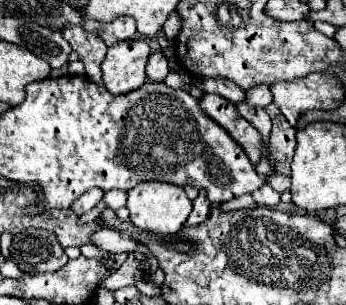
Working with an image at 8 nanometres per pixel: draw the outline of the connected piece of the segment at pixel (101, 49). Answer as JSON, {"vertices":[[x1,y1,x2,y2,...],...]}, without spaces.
{"vertices":[[81,24,77,26,67,26,63,30,63,36,67,38,67,42,71,44,71,48,81,56,87,76,99,84,101,78,101,62,107,54,107,46,103,44,103,40,91,32,87,32]]}

